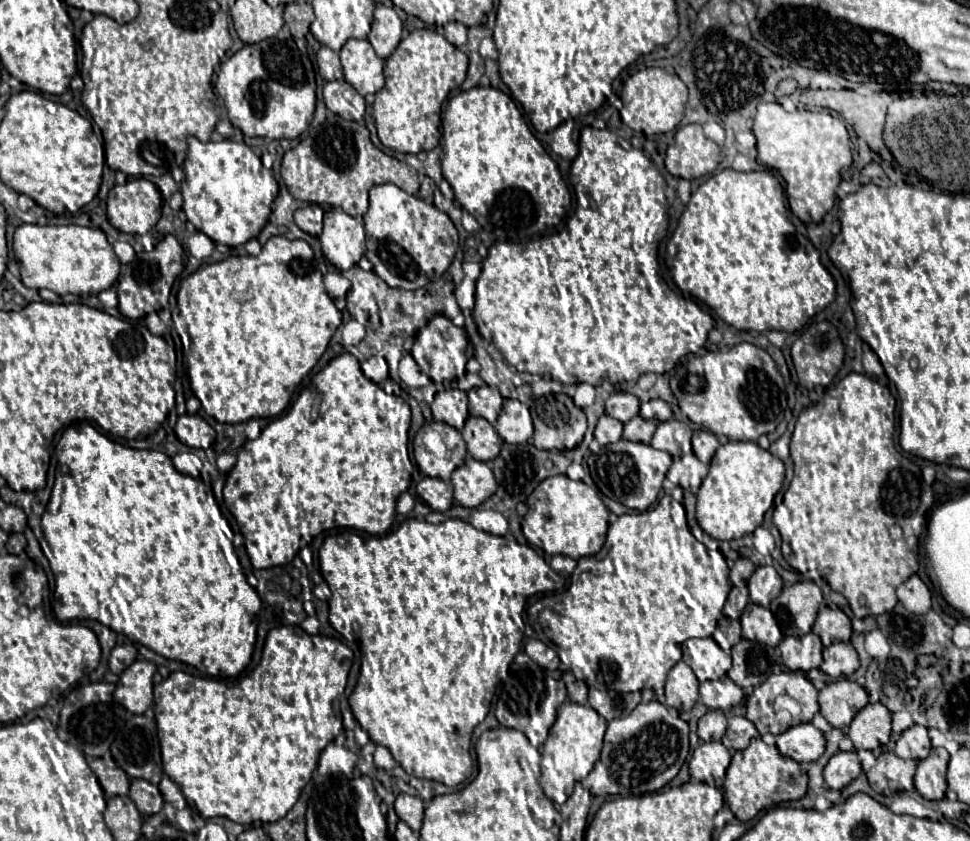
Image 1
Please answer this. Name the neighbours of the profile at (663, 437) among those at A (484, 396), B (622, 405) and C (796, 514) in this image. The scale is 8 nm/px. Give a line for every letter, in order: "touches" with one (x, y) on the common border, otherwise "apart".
A: apart
B: apart
C: apart

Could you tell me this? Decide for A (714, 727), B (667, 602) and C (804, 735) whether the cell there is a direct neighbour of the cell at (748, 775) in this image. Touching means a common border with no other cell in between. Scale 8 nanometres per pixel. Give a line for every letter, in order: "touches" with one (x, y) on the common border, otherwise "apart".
A: apart
B: apart
C: touches (789, 757)

